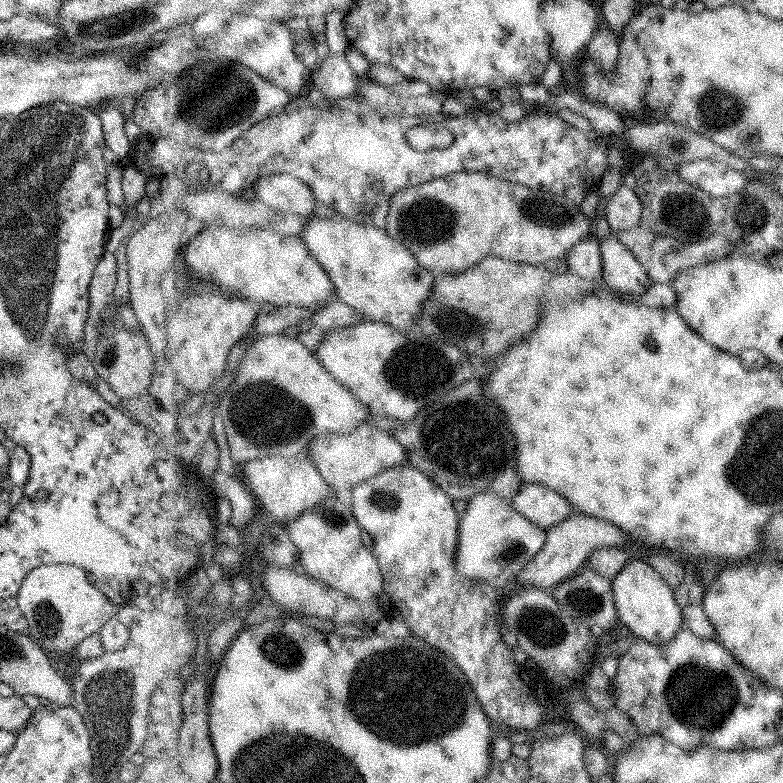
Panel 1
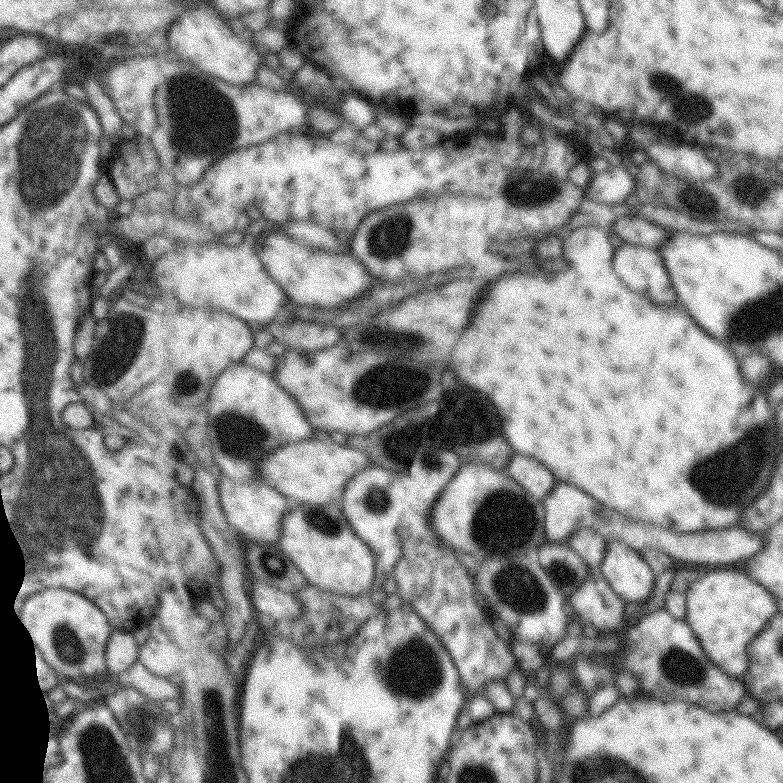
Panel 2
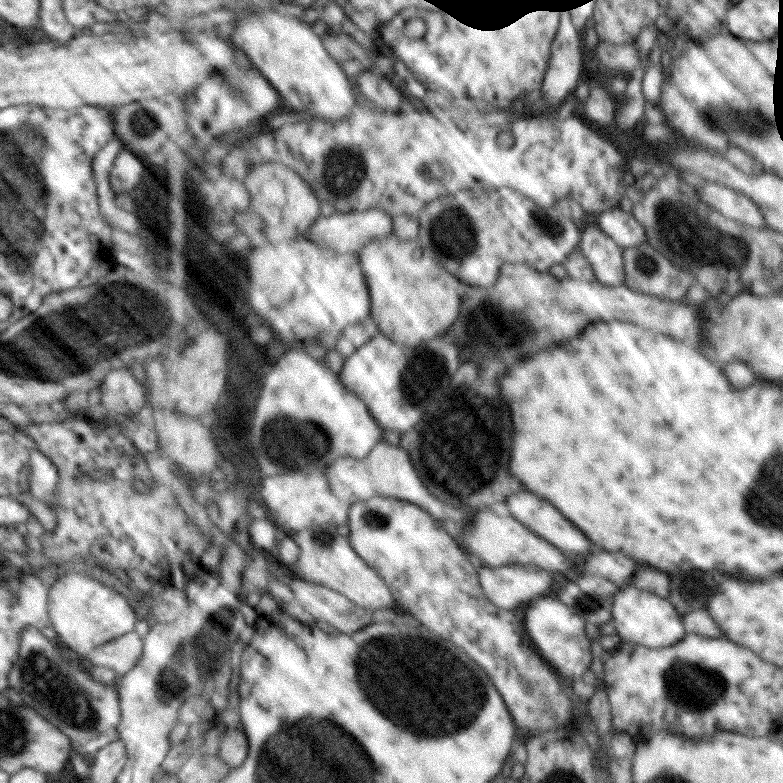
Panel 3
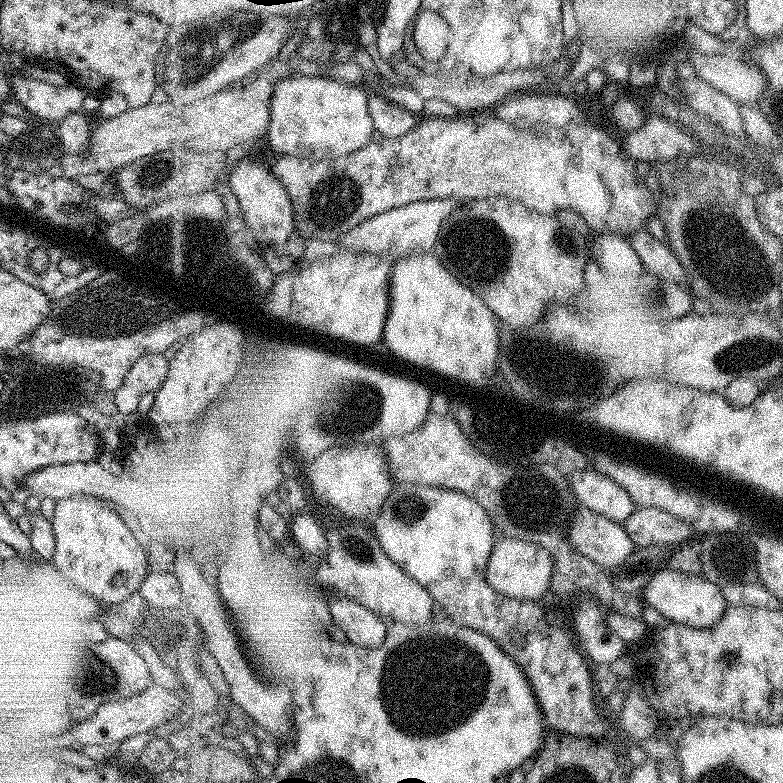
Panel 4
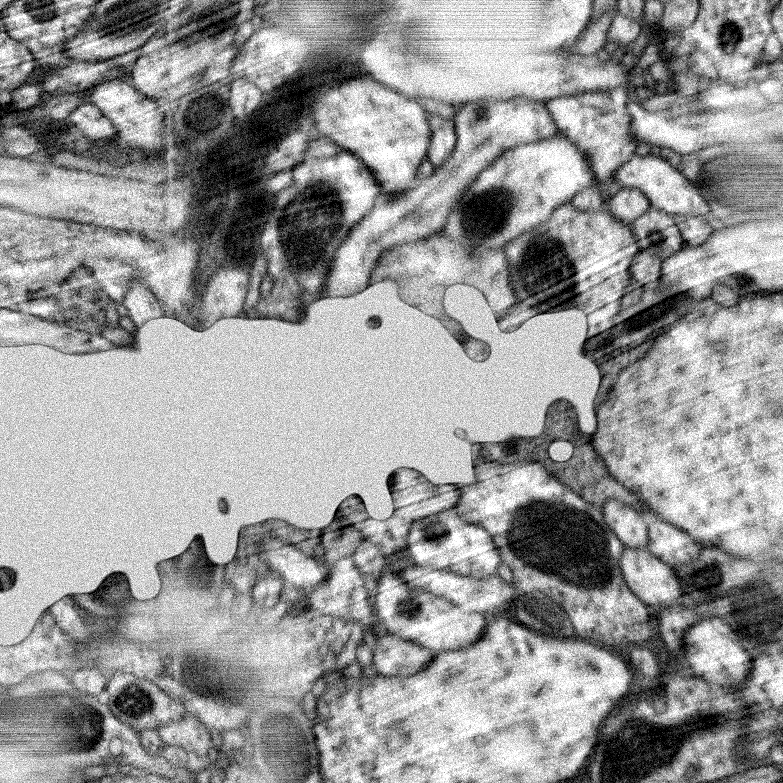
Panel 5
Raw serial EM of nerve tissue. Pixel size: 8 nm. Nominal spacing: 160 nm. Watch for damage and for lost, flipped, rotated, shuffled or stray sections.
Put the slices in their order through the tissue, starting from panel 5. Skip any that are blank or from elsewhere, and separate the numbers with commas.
5, 4, 3, 1, 2

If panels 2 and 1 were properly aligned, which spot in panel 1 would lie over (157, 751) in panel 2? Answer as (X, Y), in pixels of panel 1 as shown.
(129, 731)

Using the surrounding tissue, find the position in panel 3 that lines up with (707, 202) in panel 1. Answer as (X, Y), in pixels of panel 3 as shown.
(687, 221)

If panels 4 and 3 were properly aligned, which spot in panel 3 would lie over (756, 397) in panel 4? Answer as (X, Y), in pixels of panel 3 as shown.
(755, 370)

